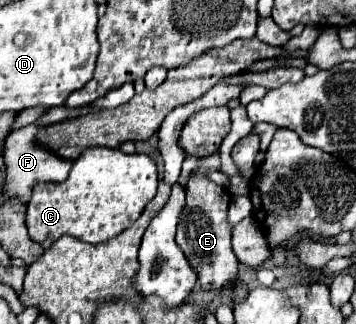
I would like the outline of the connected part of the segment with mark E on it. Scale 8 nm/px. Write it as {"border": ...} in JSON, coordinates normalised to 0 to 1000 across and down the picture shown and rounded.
{"border":[[[596,472],[584,485],[556,491],[556,522],[539,528],[534,559],[522,571],[522,633],[506,657],[494,750],[528,793],[534,818],[556,843],[556,867],[573,898],[618,892],[640,873],[663,867],[669,799],[646,756],[646,701],[635,688],[635,645],[646,627],[640,586],[610,571],[584,546],[590,534],[618,528],[618,472]]]}

